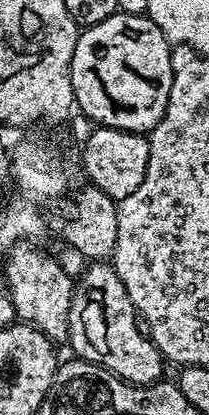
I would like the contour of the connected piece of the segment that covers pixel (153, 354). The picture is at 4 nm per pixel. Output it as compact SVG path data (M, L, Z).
M96 261L83 274L78 275L72 291L72 305L69 307L68 335L66 344L80 361L91 361L95 365L105 367L122 381L130 385L153 385L164 376L163 365L165 358L159 348L152 343L150 336L141 328L140 318L137 316L133 303L117 275L114 264L107 261Z

